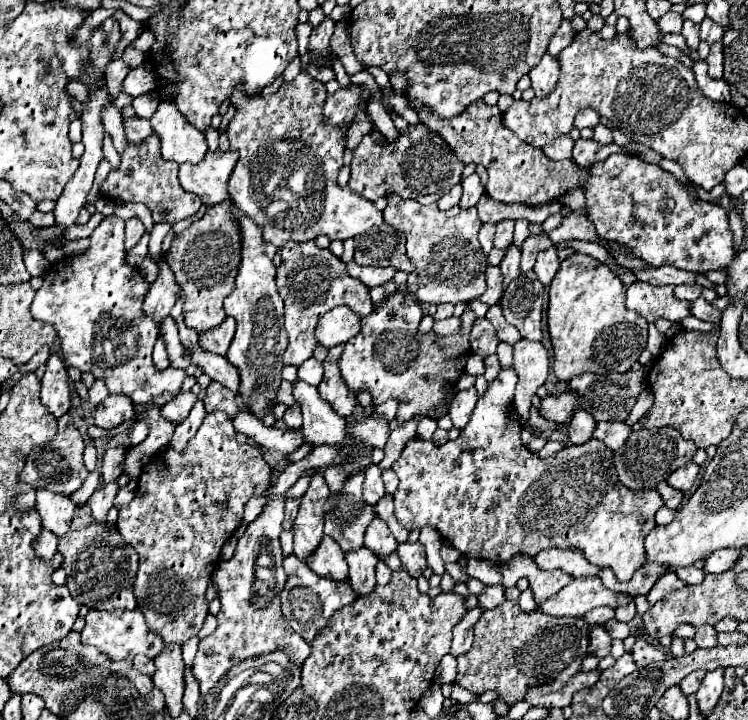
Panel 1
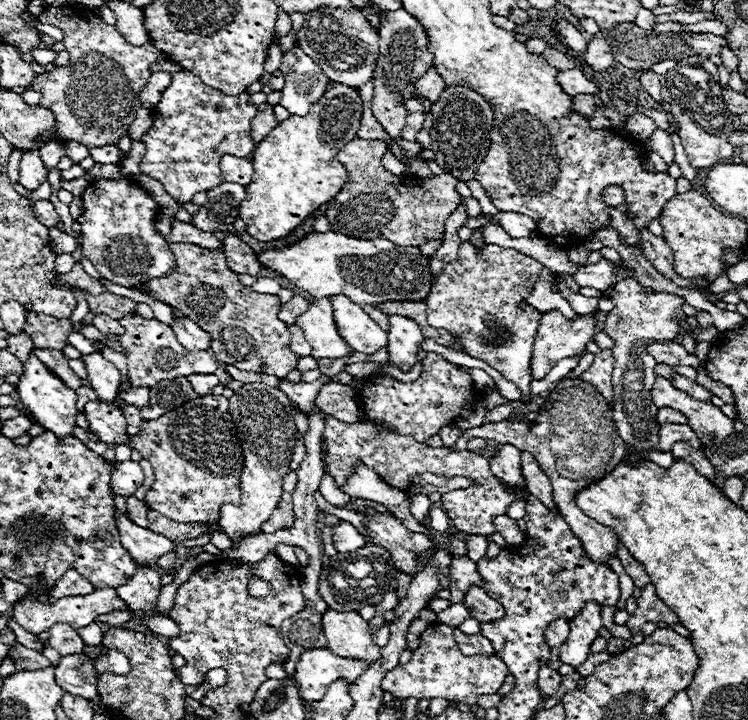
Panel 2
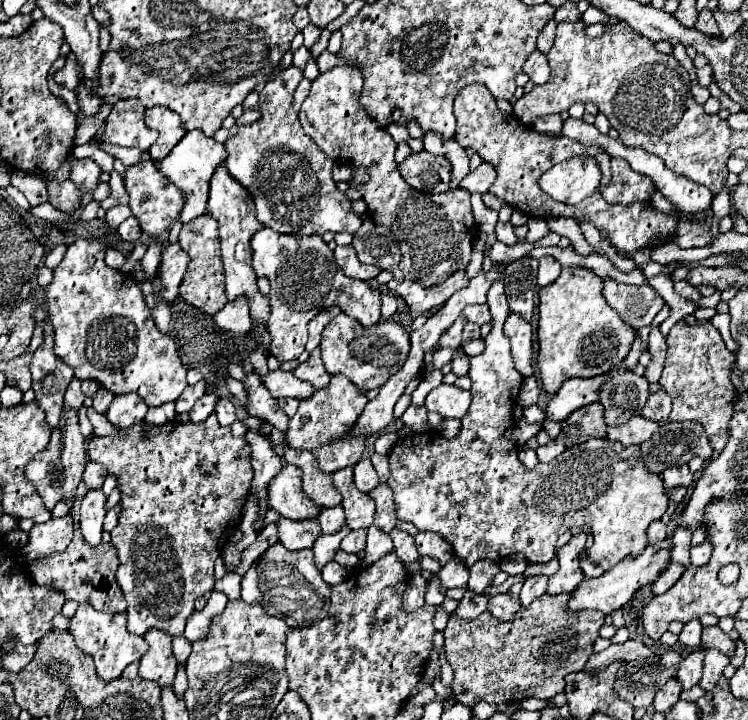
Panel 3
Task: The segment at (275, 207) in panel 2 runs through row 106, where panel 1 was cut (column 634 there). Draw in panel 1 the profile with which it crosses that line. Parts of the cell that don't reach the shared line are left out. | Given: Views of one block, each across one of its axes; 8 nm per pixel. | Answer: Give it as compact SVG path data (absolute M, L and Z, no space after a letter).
M576 252L562 262L548 294L548 332L554 346L552 368L558 380L568 382L584 372L626 372L638 362L646 348L648 322L624 306L624 284L608 266Z

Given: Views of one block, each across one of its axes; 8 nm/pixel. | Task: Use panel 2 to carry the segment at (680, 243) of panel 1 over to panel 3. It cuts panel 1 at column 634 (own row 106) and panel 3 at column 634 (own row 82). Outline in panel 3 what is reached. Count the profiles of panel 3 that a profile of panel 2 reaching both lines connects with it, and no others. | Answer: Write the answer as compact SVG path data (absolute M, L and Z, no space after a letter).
M612 158L612 180L610 180L608 186L602 188L602 196L604 196L606 202L610 202L610 204L640 202L644 206L652 206L652 192L654 192L654 184L652 184L652 180L648 176L634 172L624 158Z

